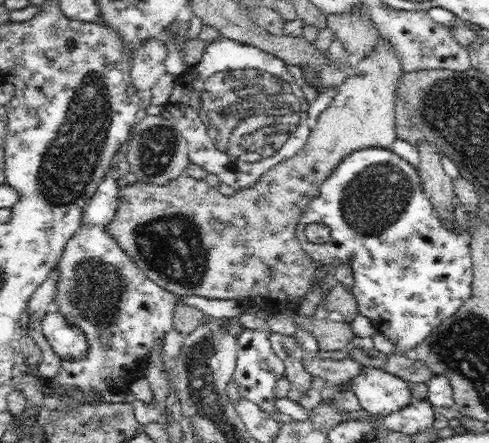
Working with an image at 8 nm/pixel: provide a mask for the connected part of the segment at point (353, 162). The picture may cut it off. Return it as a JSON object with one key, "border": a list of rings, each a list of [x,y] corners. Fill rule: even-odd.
{"border":[[[371,146],[347,153],[299,217],[295,234],[301,248],[317,262],[318,273],[308,297],[294,311],[306,317],[315,314],[323,299],[321,285],[325,285],[323,279],[327,275],[327,266],[336,269],[341,264],[349,264],[355,284],[352,293],[359,314],[373,322],[373,327],[377,327],[377,331],[395,346],[396,354],[411,355],[433,334],[433,329],[450,319],[470,299],[473,282],[470,233],[463,229],[450,231],[444,226],[424,192],[418,171],[387,147]],[[309,223],[326,225],[330,229],[329,241],[322,244],[309,242],[305,236],[305,227]]]}

